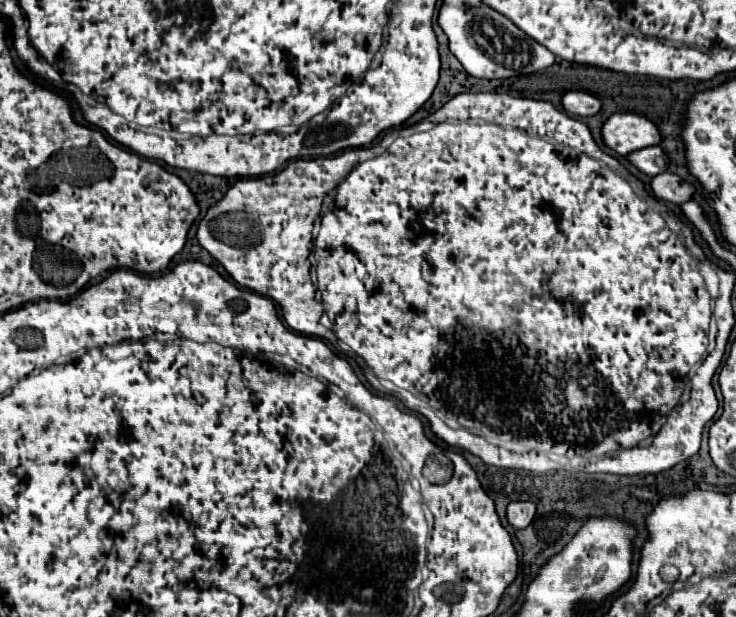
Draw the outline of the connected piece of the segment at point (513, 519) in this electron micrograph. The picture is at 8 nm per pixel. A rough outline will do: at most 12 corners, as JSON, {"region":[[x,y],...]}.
{"region":[[511,502],[507,520],[527,528],[535,516],[533,502]]}

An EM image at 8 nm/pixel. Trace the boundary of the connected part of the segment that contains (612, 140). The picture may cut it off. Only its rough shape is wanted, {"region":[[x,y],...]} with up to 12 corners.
{"region":[[633,112],[611,114],[607,148],[625,156],[659,144],[657,126]]}

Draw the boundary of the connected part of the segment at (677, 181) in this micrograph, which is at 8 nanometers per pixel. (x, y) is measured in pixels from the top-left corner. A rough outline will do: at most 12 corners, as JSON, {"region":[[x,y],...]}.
{"region":[[671,172],[653,176],[655,198],[683,204],[695,188]]}

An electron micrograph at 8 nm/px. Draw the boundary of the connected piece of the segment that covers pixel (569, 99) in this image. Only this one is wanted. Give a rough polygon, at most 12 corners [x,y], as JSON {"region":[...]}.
{"region":[[577,90],[561,96],[565,112],[571,116],[593,116],[601,102]]}

